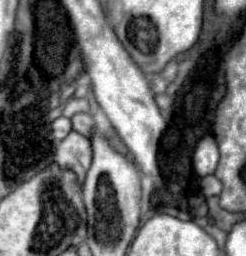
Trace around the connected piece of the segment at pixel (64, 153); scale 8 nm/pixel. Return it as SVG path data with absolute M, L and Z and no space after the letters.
M70 131L66 135L66 139L62 139L56 147L54 153L54 161L62 167L62 169L72 169L80 181L84 181L86 171L90 167L92 161L92 153L90 153L90 139L86 139L84 135Z

